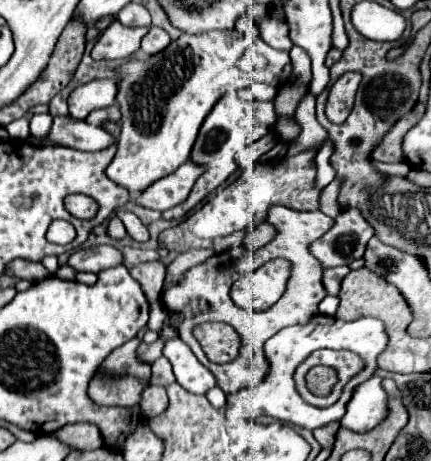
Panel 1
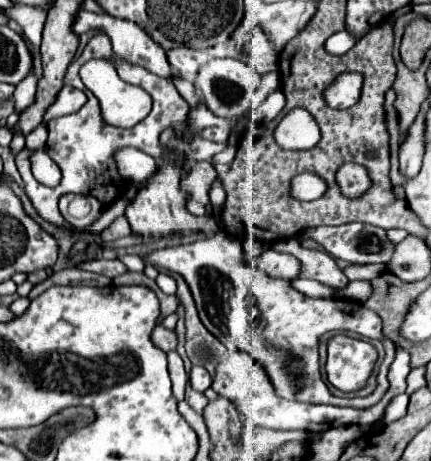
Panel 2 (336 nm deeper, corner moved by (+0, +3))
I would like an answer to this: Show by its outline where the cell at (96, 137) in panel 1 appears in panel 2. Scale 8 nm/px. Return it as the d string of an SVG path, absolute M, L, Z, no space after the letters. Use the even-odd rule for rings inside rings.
M130 147L120 149L116 153L116 165L118 165L118 171L124 179L132 179L136 183L148 181L158 171L158 165L150 155L130 149Z

